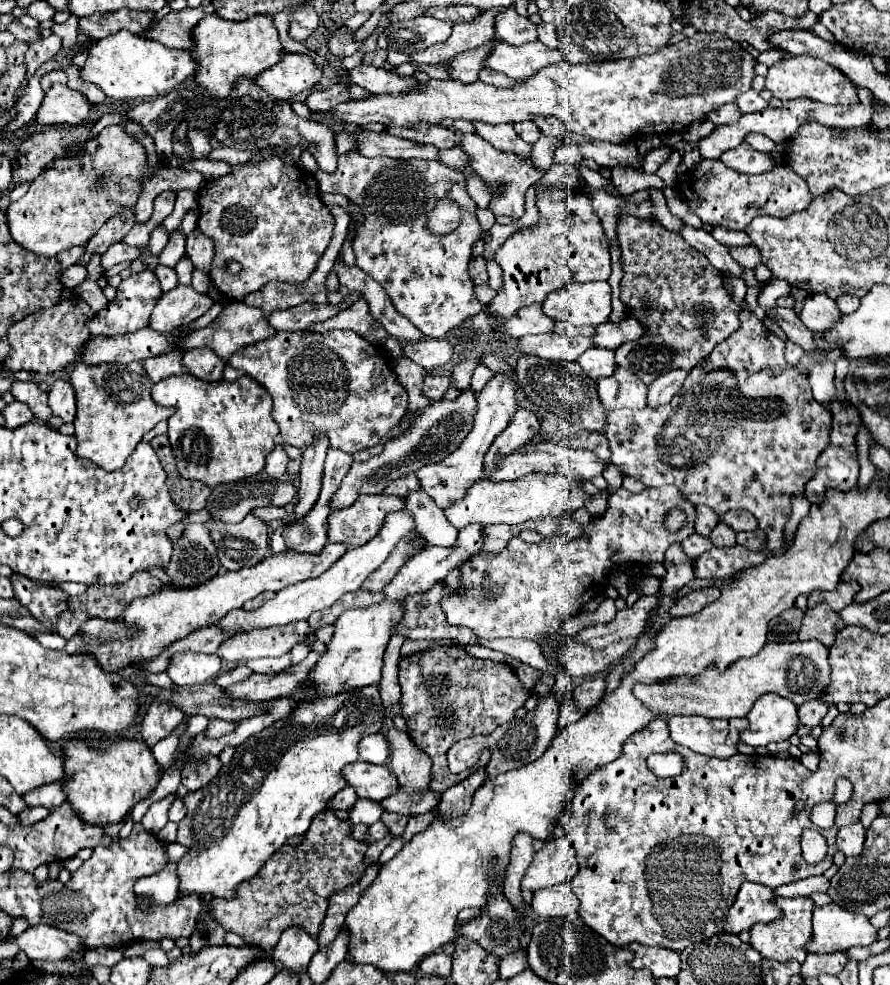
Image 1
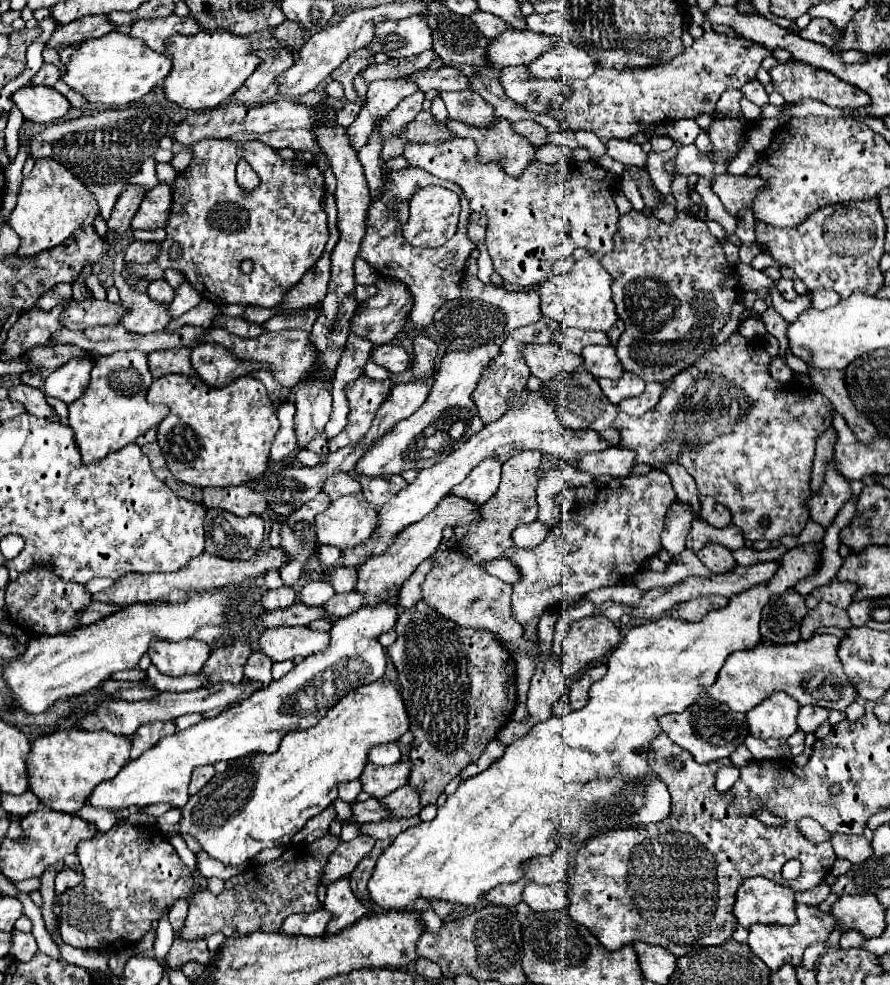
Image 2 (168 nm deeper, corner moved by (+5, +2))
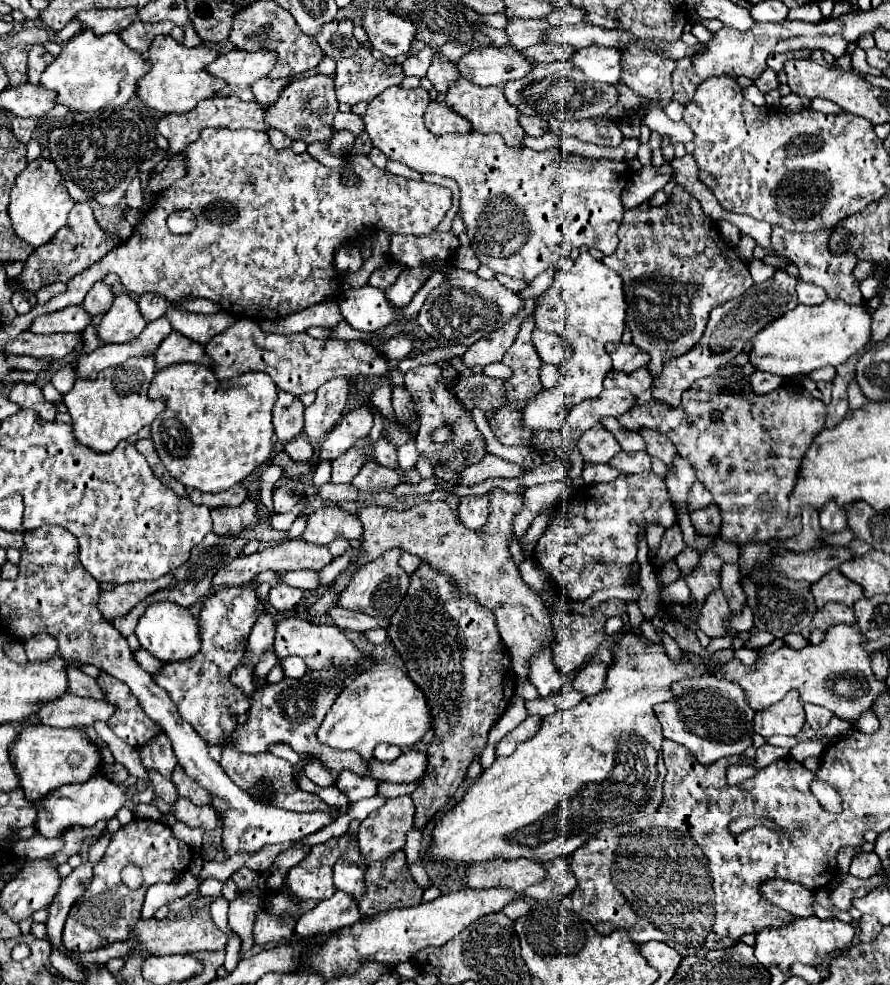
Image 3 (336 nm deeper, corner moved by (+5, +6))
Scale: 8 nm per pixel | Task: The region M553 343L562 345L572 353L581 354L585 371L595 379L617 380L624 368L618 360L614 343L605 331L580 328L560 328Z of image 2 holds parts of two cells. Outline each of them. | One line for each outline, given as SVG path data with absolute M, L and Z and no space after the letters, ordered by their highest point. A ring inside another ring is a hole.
M560 328L554 337L553 343L562 345L572 353L581 354L587 345L607 346L612 342L607 332L580 328Z
M614 343L607 346L587 345L581 352L583 367L595 379L600 377L617 380L622 376L624 368L618 360Z

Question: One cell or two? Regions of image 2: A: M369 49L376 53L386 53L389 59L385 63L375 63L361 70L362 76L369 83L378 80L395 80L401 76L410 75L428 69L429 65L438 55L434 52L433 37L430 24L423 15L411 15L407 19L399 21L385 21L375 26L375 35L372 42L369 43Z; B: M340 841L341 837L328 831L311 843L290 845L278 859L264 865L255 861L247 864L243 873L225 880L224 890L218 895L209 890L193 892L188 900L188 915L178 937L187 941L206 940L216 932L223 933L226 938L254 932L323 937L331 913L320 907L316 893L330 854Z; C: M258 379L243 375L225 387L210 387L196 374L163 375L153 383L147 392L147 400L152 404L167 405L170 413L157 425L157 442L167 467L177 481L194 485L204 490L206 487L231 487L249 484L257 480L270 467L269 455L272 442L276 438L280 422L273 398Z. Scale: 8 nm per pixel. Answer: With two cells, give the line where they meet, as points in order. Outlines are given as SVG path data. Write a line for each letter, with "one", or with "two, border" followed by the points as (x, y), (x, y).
A: two, border (433, 48), (405, 57), (389, 58)
B: two, border (319, 907), (311, 912), (290, 914), (281, 923), (279, 931)
C: one

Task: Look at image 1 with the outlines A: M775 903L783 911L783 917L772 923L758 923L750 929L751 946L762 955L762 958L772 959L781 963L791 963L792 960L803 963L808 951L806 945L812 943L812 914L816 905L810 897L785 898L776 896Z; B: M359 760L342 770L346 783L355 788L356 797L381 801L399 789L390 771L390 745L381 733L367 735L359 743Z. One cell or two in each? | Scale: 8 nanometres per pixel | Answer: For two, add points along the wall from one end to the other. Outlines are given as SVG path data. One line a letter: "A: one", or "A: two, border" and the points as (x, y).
A: one
B: two, border (359, 760), (374, 764), (388, 765)

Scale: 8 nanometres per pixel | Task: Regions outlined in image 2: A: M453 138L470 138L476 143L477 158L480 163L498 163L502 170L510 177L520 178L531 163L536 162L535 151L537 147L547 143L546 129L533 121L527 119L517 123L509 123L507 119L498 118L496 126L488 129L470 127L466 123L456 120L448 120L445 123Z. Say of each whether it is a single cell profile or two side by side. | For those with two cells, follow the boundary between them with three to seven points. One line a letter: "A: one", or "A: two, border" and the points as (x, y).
A: two, border (511, 124), (511, 128), (535, 148)

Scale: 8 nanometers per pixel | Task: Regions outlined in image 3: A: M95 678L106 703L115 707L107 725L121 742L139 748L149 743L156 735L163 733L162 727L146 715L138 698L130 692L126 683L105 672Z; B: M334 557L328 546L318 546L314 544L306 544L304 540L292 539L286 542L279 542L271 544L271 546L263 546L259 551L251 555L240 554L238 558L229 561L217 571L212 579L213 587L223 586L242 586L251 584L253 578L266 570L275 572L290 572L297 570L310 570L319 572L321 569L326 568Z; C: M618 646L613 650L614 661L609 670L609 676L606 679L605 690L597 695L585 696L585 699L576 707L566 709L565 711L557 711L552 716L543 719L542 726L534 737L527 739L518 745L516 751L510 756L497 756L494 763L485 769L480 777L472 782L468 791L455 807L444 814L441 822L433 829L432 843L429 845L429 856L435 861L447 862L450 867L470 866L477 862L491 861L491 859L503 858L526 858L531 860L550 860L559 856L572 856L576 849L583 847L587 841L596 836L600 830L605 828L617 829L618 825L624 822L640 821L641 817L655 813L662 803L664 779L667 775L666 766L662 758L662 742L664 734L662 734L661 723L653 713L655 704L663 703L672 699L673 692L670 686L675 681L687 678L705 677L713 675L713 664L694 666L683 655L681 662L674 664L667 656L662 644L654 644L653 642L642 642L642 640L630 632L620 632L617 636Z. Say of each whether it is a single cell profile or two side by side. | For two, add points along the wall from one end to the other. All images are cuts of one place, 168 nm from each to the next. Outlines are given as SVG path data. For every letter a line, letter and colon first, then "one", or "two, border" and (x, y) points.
A: one
B: one
C: one

